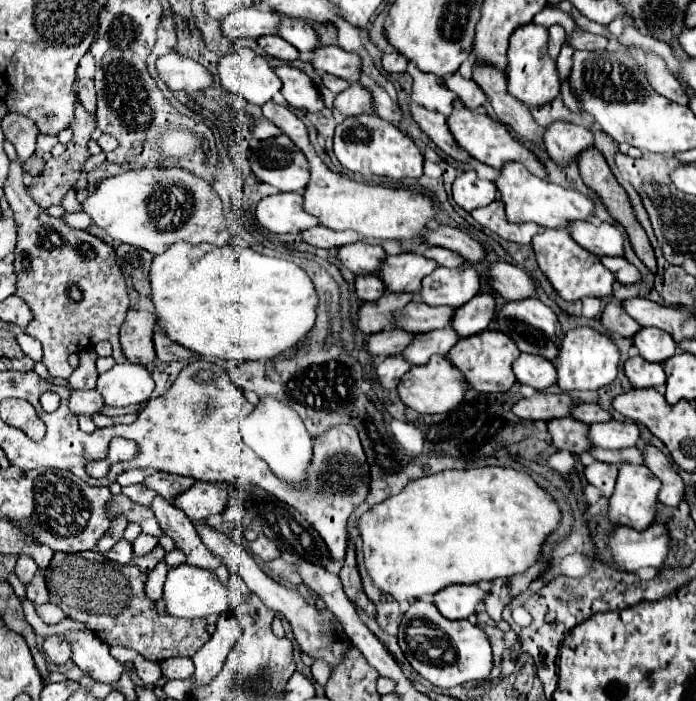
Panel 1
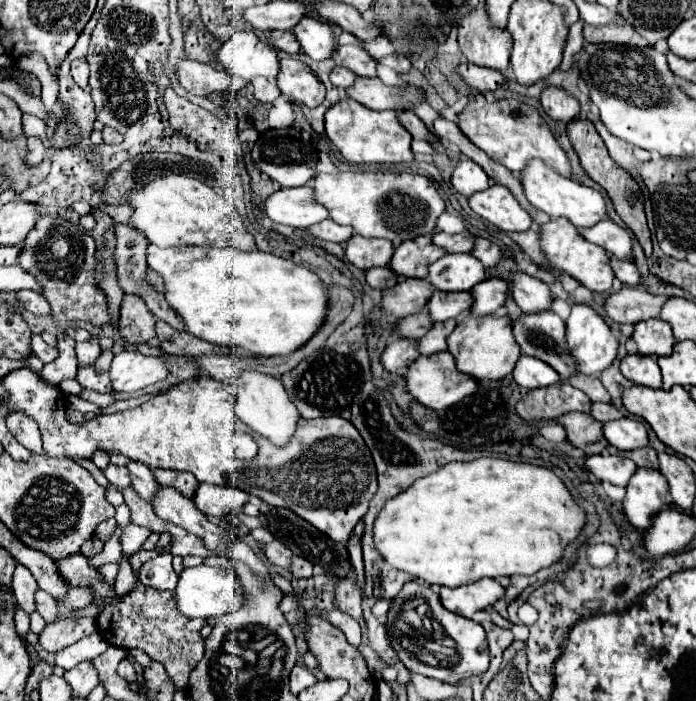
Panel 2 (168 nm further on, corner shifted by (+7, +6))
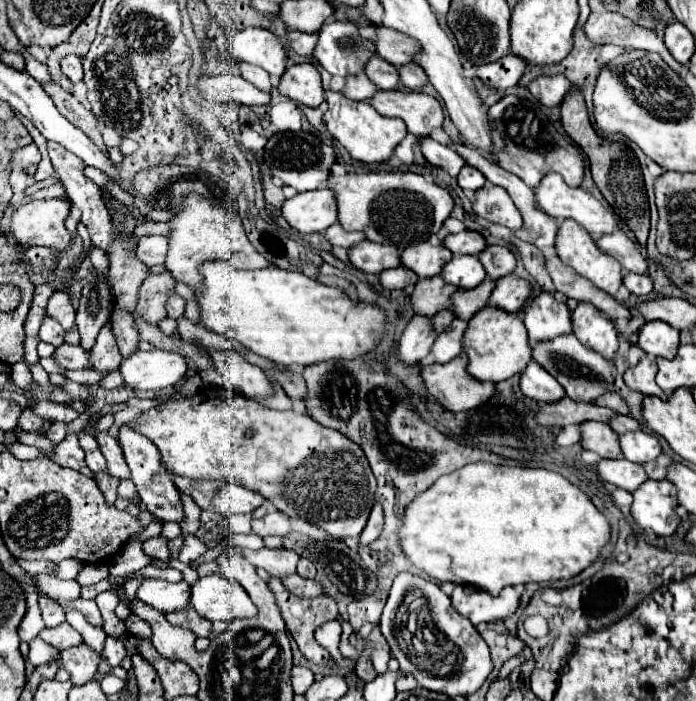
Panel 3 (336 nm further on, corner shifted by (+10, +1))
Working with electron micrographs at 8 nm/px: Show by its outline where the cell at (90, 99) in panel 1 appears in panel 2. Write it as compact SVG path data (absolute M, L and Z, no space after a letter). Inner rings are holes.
M79 58L79 60L73 60L71 64L71 74L73 74L73 80L85 88L87 86L87 80L89 80L89 64L85 58Z

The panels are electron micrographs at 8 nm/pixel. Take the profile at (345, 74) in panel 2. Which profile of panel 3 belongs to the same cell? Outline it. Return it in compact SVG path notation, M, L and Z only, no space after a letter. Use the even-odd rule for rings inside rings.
M358 73L358 75L346 77L344 89L340 93L346 95L346 97L350 97L352 101L368 101L376 93L376 87L366 77L366 73Z

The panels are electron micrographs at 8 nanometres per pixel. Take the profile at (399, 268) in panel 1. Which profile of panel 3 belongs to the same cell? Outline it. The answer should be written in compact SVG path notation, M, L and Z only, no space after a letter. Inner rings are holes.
M418 243L410 245L402 251L400 261L406 269L414 271L420 279L434 277L440 273L442 265L452 259L452 253L444 245L430 245L430 243Z

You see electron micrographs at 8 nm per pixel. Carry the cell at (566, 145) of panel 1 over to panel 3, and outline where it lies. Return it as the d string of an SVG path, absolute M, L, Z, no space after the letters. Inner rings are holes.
M542 75L528 85L530 93L546 107L558 107L564 101L566 93L570 93L570 87L572 85L564 75Z

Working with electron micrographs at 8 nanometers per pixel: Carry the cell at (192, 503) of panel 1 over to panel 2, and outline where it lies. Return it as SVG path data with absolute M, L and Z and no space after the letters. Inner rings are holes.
M199 484L197 496L193 502L205 516L227 516L241 510L249 502L249 494L233 488L233 486L213 486L213 484Z

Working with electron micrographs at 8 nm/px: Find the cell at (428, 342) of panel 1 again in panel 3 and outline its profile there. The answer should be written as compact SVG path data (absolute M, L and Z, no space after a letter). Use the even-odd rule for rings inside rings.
M454 319L450 323L450 327L436 337L436 343L432 345L432 351L430 351L436 363L446 363L462 353L460 339L462 339L464 329L466 329L466 321Z

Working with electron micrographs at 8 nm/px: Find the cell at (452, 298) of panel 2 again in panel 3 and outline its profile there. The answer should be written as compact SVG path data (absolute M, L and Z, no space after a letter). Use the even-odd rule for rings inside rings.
M484 279L478 287L470 289L470 291L456 291L452 297L450 297L450 303L452 303L452 311L458 319L464 319L468 321L476 311L480 311L482 307L488 305L488 297L492 293L492 287L494 287L494 281L490 279Z

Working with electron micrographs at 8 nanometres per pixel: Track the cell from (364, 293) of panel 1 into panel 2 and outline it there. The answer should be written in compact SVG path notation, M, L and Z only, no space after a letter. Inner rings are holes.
M387 266L367 270L367 282L369 282L373 288L379 288L379 290L391 288L391 286L395 286L399 280L401 280L401 276L397 276L397 274L395 274L391 268L387 268Z

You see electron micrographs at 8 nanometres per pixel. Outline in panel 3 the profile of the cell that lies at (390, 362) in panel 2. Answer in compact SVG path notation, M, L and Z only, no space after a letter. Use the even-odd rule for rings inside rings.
M414 315L408 321L408 325L398 341L398 347L396 347L398 361L404 365L420 365L422 361L428 359L430 345L434 343L434 339L436 339L436 335L430 327L430 319Z

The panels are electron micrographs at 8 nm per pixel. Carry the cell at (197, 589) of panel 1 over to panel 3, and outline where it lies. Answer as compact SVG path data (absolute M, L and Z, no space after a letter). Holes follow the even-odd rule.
M222 573L200 577L190 589L190 607L208 621L224 621L254 617L256 605L250 601L244 587Z

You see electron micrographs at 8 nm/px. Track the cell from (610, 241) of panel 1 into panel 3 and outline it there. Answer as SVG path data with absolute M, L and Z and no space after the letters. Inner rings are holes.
M616 229L614 233L610 235L602 235L598 241L596 241L598 249L602 249L604 253L612 255L618 263L622 263L622 267L626 271L632 271L632 273L646 273L648 269L648 263L646 259L640 255L636 243L632 239L628 239L626 233L622 233L620 229Z

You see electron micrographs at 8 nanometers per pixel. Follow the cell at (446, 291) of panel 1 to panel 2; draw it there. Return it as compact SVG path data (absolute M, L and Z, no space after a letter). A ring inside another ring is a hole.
M445 254L441 260L429 266L427 276L437 290L445 292L471 290L485 278L485 266L473 254Z

